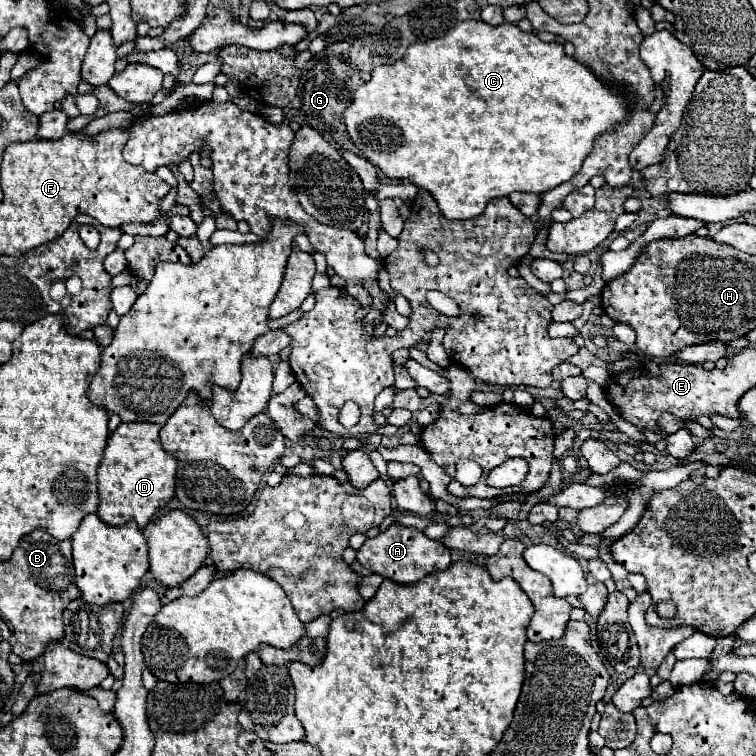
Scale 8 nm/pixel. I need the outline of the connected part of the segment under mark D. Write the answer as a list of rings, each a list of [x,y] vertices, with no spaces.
[[[121,423],[109,437],[103,461],[99,465],[99,519],[107,525],[125,525],[135,521],[139,529],[165,507],[175,493],[177,459],[165,453],[159,441],[159,425],[155,423]]]

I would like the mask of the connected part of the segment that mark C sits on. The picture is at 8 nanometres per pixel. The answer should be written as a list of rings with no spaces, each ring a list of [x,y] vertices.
[[[461,21],[443,37],[419,41],[407,47],[405,57],[395,61],[393,65],[379,65],[373,69],[371,79],[357,87],[351,105],[343,111],[343,121],[349,131],[351,141],[361,151],[365,159],[377,165],[385,177],[389,179],[407,179],[419,189],[431,193],[437,201],[439,211],[449,221],[463,221],[481,215],[485,205],[495,197],[507,197],[513,191],[519,193],[537,193],[543,195],[545,191],[569,181],[581,169],[583,159],[589,155],[593,141],[597,135],[609,131],[619,121],[627,119],[627,101],[621,89],[611,87],[597,79],[589,67],[581,65],[573,57],[563,53],[563,45],[559,43],[543,43],[535,33],[521,33],[513,23],[501,23],[497,27],[489,27],[483,21]]]

